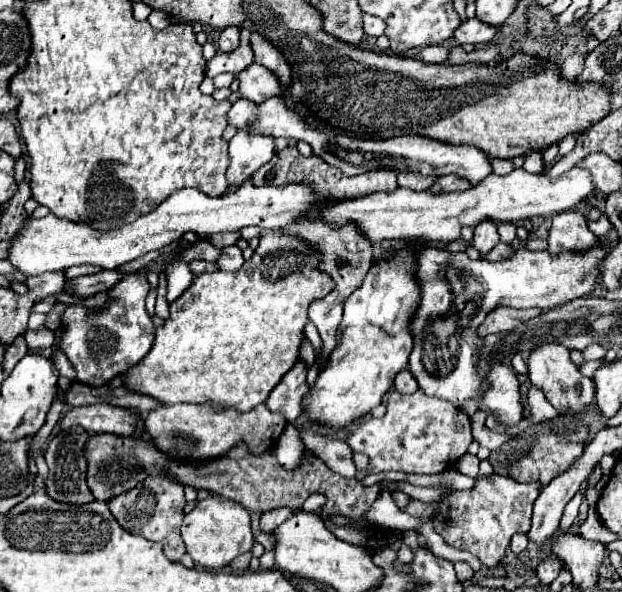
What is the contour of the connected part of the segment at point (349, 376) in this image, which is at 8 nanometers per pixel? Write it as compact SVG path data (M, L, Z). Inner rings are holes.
M410 249L388 255L388 259L376 261L370 267L362 285L346 299L338 343L302 401L302 409L314 425L334 431L350 427L380 405L384 393L394 383L394 375L408 367L408 355L412 351L408 325L420 301L414 269Z

